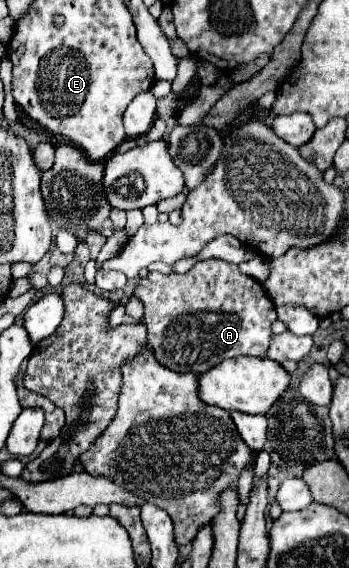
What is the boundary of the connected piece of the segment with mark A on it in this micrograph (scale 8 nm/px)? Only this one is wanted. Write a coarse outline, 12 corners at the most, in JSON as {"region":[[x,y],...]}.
{"region":[[234,263],[144,277],[148,345],[202,375],[264,357],[278,319]]}

